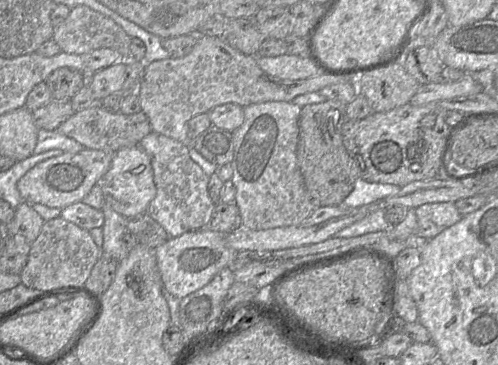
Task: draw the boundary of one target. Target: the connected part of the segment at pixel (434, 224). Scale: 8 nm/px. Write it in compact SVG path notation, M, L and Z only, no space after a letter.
M453 202L423 204L415 208L417 217L417 237L432 239L439 233L461 220Z

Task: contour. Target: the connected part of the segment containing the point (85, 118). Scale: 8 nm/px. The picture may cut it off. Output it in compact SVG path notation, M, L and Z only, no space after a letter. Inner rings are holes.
M98 103L75 112L56 130L81 144L84 149L107 152L116 152L125 147L139 146L139 142L152 131L149 119L142 111L131 115L123 115L119 112L109 113L103 110Z

